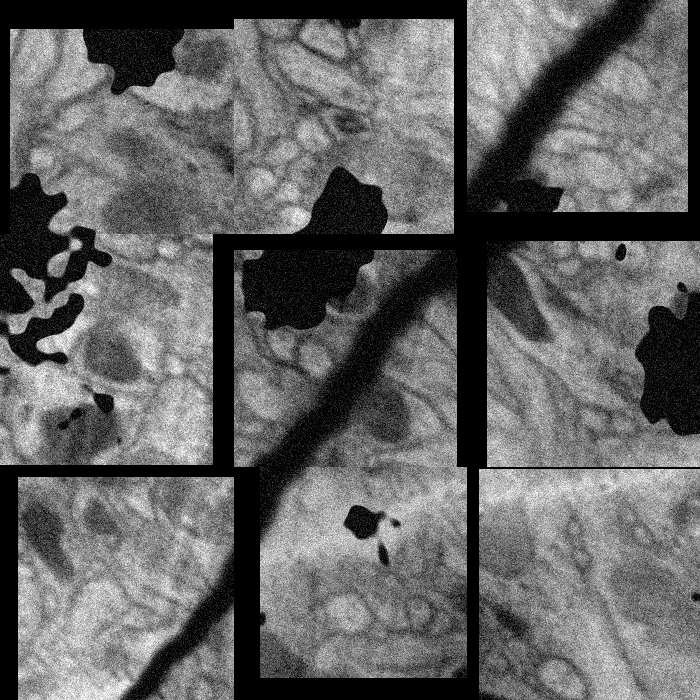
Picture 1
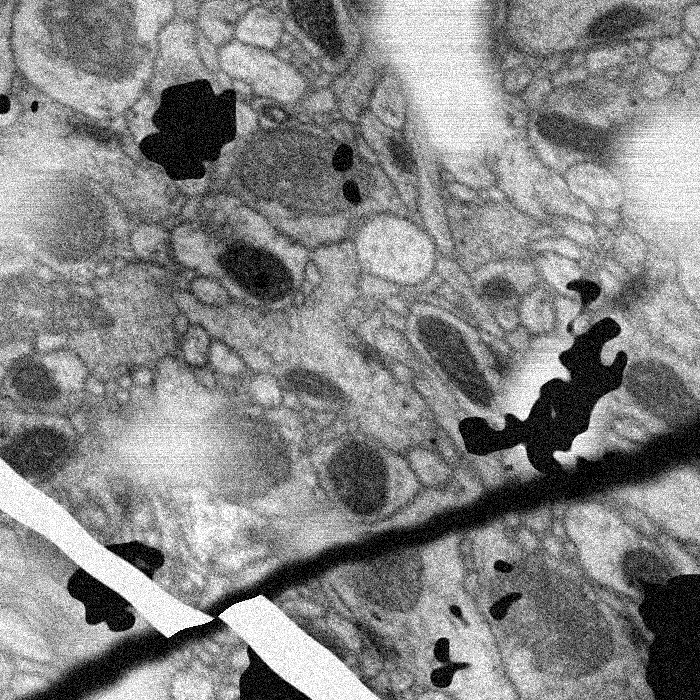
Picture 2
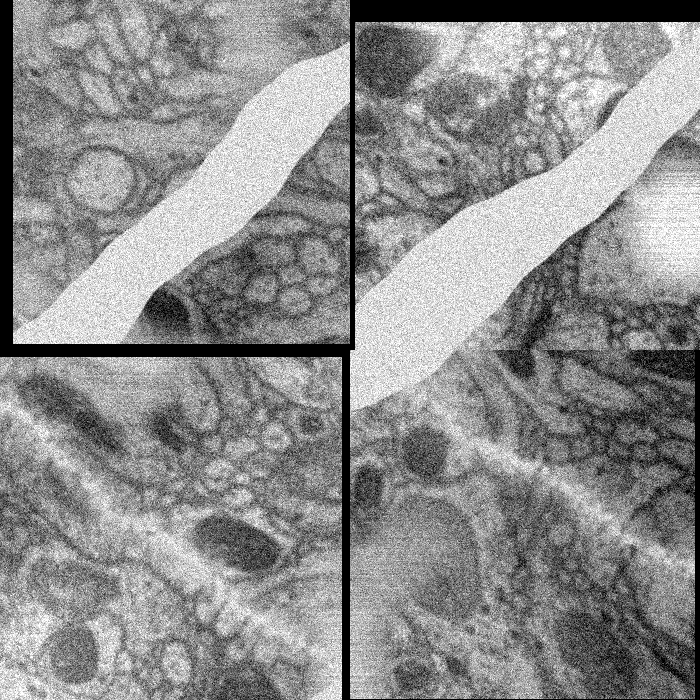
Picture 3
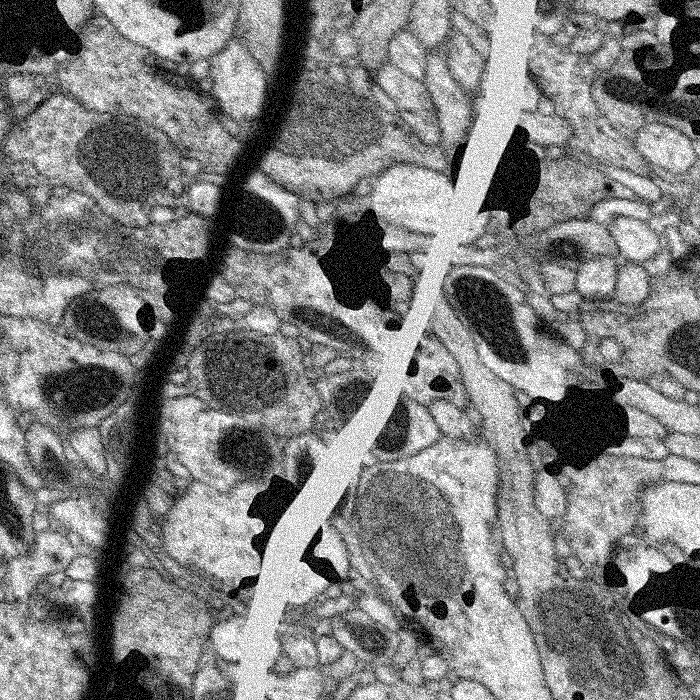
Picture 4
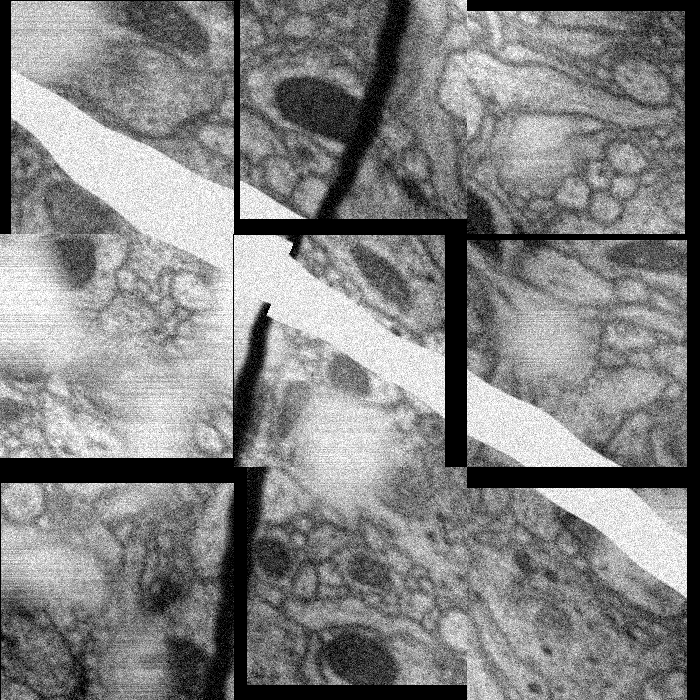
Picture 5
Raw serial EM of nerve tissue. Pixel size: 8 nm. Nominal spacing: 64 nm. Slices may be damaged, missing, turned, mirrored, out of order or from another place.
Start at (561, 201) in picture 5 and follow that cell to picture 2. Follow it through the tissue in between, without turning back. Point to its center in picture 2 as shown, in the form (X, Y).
(536, 314)

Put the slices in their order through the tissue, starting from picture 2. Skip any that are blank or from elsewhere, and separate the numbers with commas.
2, 4, 1, 3, 5

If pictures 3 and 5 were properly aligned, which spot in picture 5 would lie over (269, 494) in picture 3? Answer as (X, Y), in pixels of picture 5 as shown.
(354, 46)

